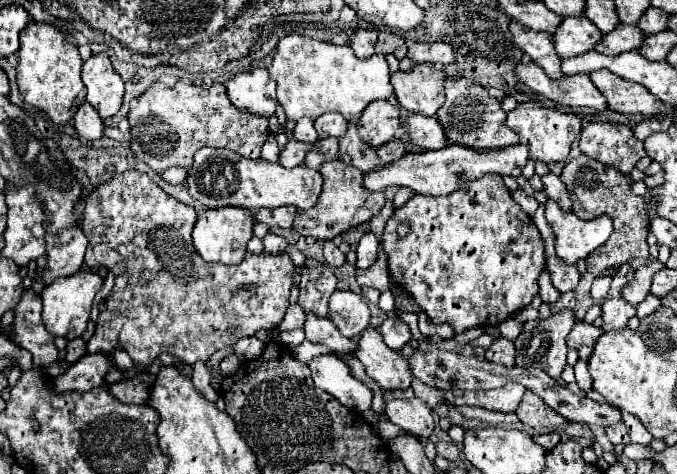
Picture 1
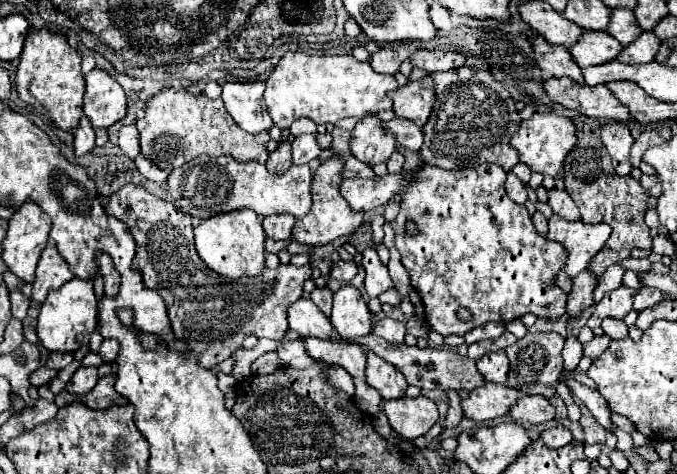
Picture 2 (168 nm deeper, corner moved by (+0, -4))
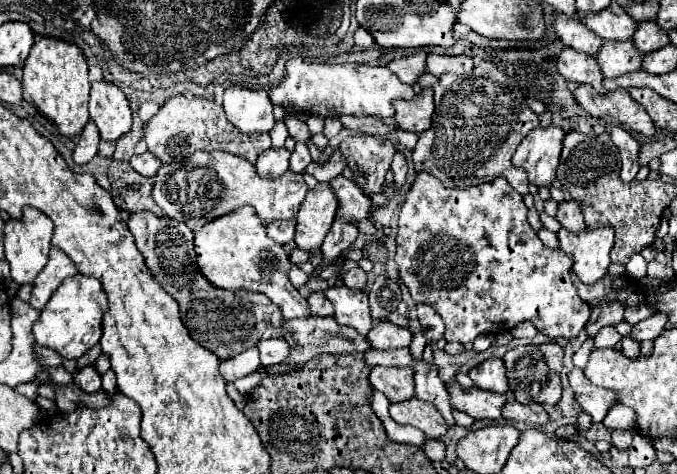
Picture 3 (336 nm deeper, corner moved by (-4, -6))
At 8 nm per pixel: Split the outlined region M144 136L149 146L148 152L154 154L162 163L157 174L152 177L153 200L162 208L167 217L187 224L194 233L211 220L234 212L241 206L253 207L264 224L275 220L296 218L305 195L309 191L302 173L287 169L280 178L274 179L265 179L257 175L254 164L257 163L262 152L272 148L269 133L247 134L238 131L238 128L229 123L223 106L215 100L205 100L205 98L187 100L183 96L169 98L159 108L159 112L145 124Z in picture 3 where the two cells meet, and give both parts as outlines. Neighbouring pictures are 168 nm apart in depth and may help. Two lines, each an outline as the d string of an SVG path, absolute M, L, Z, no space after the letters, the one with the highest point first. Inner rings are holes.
M174 96L169 98L159 112L145 124L145 142L151 154L154 154L162 164L178 162L187 159L197 151L220 150L228 154L235 154L245 158L251 164L257 163L259 155L272 148L269 133L247 134L238 131L233 124L229 123L223 106L215 100L205 98L183 98Z
M220 150L214 151L197 151L191 154L187 159L178 162L170 162L170 164L162 164L152 177L153 183L153 200L158 204L172 220L187 224L192 232L196 233L205 224L216 220L220 216L225 216L229 212L238 210L241 206L251 206L256 211L257 216L261 218L264 224L274 222L275 220L296 218L297 213L305 195L307 195L307 184L302 173L295 173L287 169L280 178L265 179L257 175L254 164Z

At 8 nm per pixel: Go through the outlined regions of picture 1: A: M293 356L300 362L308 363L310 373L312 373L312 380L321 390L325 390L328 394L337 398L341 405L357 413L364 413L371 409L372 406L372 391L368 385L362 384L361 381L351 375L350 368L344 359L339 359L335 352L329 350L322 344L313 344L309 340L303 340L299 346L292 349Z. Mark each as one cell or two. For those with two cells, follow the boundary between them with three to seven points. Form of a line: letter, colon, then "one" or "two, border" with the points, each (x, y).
A: two, border (334, 354), (329, 352), (317, 355), (307, 362)

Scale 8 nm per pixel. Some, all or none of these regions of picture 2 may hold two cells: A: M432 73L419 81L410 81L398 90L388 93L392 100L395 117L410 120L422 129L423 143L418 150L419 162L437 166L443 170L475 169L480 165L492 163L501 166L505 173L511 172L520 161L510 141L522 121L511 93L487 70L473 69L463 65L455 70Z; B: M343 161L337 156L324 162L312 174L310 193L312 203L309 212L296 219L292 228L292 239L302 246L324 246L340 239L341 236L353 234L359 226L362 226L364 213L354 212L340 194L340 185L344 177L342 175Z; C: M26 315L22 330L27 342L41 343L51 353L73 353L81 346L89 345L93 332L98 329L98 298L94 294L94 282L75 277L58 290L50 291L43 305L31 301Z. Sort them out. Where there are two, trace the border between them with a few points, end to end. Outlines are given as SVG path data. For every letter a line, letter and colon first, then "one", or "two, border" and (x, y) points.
A: two, border (427, 77), (433, 82), (435, 99), (432, 110), (422, 128)
B: one
C: two, border (40, 305), (35, 326), (35, 338), (37, 341)

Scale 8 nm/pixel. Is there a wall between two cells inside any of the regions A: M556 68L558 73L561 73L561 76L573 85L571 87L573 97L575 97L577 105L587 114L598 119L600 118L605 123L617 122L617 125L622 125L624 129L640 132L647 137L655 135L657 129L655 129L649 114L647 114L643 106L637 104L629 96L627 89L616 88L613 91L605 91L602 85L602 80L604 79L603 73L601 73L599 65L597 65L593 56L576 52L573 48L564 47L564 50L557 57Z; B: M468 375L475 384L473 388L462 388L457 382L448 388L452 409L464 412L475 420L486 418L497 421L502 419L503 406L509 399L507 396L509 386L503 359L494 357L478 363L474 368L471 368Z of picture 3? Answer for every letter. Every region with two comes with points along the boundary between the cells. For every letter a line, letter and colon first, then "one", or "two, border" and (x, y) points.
A: two, border (573, 86), (579, 83), (588, 83), (595, 90), (606, 92)
B: two, border (474, 387), (490, 390), (506, 394)

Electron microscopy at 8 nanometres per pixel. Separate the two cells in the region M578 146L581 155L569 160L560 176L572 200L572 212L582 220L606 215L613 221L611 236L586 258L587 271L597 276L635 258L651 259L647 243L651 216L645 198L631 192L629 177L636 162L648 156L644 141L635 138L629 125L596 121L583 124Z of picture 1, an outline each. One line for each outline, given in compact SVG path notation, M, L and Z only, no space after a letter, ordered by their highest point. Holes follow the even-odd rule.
M596 121L583 124L578 146L581 154L628 176L636 162L648 156L644 141L637 140L633 129L623 123Z
M584 154L569 160L560 176L572 200L572 212L582 220L591 220L596 216L610 216L613 221L611 236L586 258L587 271L593 275L611 272L616 266L629 263L635 258L651 259L647 234L650 232L650 214L643 196L636 196L630 189L632 179L611 166L588 158Z

